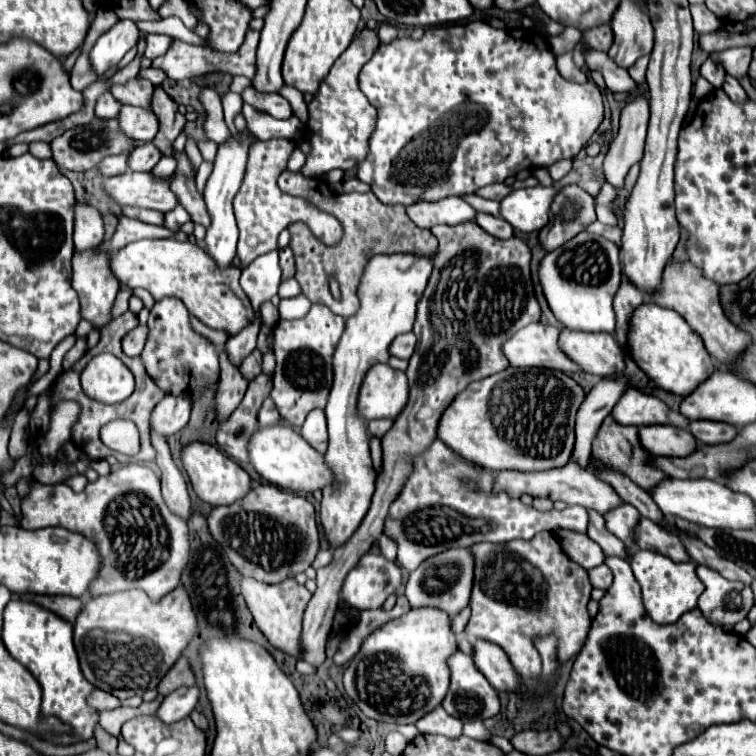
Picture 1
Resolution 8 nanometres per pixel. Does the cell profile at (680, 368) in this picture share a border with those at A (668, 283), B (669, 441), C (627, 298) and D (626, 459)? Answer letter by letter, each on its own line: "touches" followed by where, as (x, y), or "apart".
A: touches (687, 323)
B: apart
C: touches (630, 322)
D: apart

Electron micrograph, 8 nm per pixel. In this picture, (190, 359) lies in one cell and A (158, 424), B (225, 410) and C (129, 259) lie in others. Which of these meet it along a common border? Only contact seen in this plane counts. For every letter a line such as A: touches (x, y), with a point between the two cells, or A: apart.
A: touches (180, 395)
B: touches (219, 367)
C: touches (176, 298)

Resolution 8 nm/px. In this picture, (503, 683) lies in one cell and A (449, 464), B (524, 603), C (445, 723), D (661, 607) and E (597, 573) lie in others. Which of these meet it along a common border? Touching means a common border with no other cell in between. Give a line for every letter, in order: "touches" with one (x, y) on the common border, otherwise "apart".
A: apart
B: touches (503, 651)
C: apart
D: apart
E: apart

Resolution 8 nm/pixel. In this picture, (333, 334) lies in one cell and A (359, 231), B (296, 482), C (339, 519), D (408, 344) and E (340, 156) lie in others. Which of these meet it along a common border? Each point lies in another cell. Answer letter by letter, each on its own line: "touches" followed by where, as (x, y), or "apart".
A: touches (330, 309)
B: touches (290, 425)
C: touches (332, 363)
D: apart
E: apart

